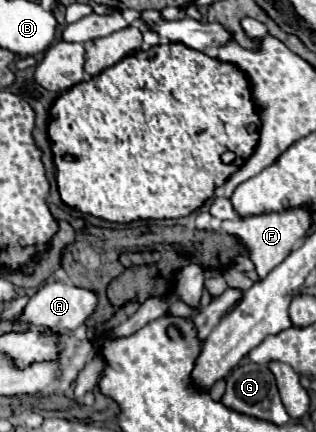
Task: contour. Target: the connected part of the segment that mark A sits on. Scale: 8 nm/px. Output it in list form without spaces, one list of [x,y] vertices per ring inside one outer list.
[[[54,281],[54,283],[42,285],[32,295],[32,299],[28,301],[28,305],[22,313],[22,319],[28,321],[30,325],[44,325],[44,327],[50,327],[56,331],[74,331],[86,323],[86,319],[96,311],[96,307],[98,307],[98,295],[92,289]]]

